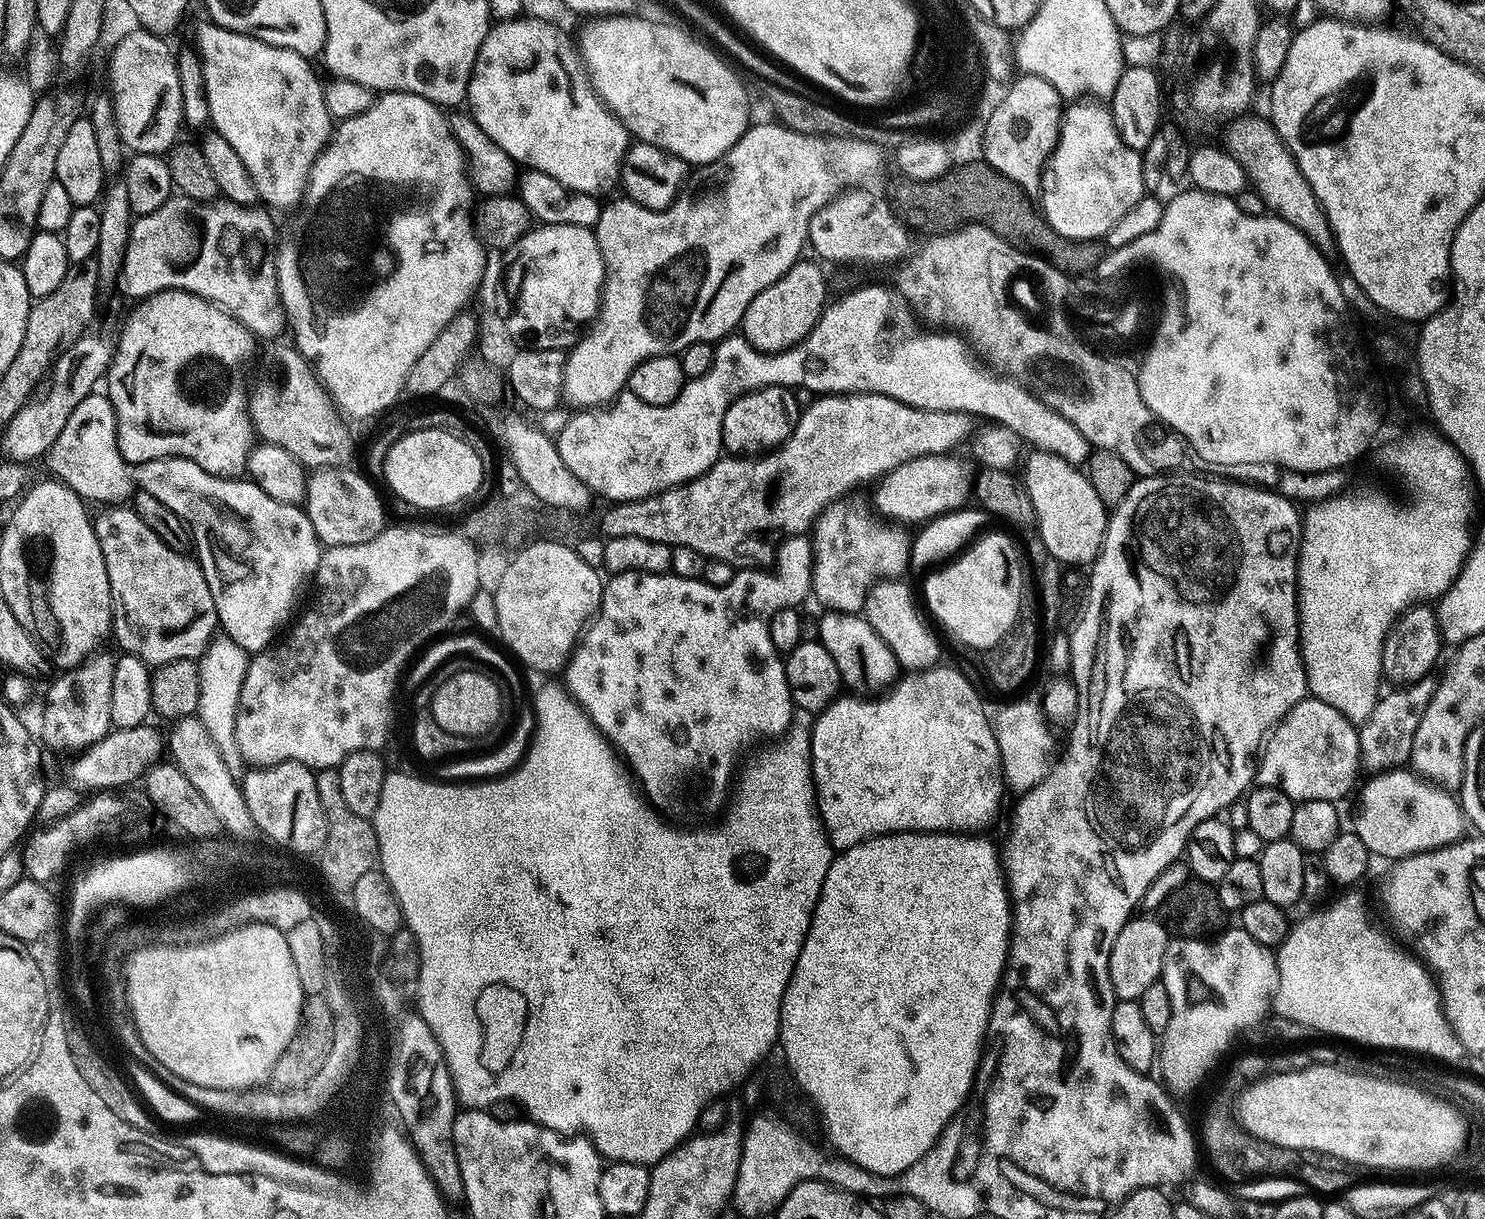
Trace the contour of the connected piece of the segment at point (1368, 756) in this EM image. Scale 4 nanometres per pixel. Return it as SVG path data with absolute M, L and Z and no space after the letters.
M1431 679L1419 680L1417 684L1409 684L1392 690L1392 693L1381 695L1377 699L1370 718L1359 725L1360 764L1368 774L1390 772L1403 769L1411 761L1414 734L1418 730L1418 722L1422 722L1422 714L1430 702L1436 689Z

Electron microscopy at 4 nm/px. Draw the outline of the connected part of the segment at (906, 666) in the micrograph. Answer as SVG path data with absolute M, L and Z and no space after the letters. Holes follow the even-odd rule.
M897 578L881 580L880 583L874 585L868 592L862 615L870 622L870 626L874 626L874 634L878 634L882 642L890 646L901 669L909 673L923 672L941 663L940 640L936 637L937 629L930 623L925 609L918 603L917 593L915 596L911 586L903 584L904 582L903 579ZM916 600L918 605L916 605Z

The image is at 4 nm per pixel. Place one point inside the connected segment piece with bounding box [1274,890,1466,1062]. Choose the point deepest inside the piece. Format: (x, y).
(1338, 974)

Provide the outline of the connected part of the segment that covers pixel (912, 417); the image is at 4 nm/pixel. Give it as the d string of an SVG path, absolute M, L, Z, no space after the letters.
M865 392L863 394L824 394L816 400L808 409L799 413L798 419L792 433L788 439L780 445L779 448L761 455L759 458L721 458L716 461L710 470L706 470L698 478L694 478L688 484L680 484L676 488L667 488L659 496L647 496L641 500L626 500L616 502L611 505L612 508L605 514L600 522L599 531L608 538L622 538L623 536L633 536L634 538L650 538L650 542L662 542L669 546L694 546L709 560L731 560L735 561L736 551L743 546L747 540L752 540L755 536L760 536L763 532L784 532L785 537L799 536L807 533L811 529L815 519L828 507L834 500L839 500L845 495L844 492L851 484L864 484L867 480L875 481L885 474L897 468L900 464L905 464L908 460L913 460L919 456L942 456L956 450L956 447L967 438L971 437L973 417L966 412L928 412L924 408L912 408L909 404L898 402L889 396L880 396L876 392Z

